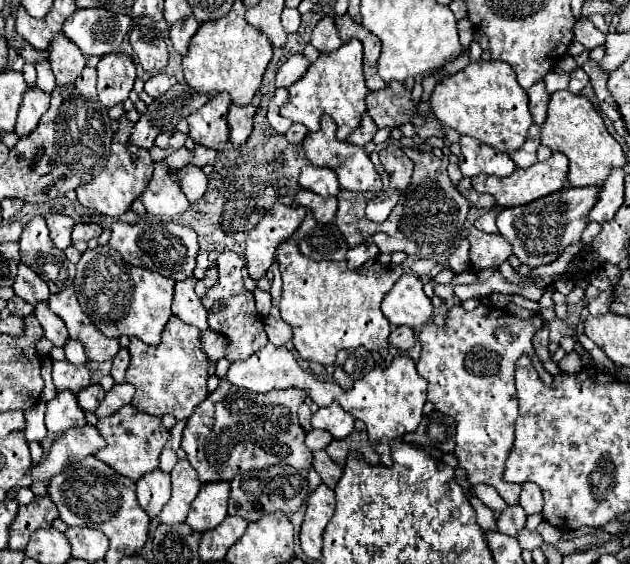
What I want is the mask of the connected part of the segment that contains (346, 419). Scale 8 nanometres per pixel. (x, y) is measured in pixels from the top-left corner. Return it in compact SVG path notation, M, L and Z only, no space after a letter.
M333 401L329 407L321 407L315 413L311 423L315 429L327 429L335 439L343 439L353 431L355 419L347 415L343 407L339 407L339 401Z

